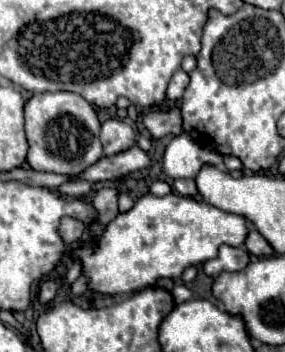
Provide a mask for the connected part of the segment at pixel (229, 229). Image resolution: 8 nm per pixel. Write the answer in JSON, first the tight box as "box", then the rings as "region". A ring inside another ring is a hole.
{"box":[74,194,250,294],"region":[[[146,194],[136,202],[136,206],[130,212],[118,214],[108,224],[102,238],[88,240],[84,248],[74,252],[74,256],[82,260],[84,274],[88,274],[92,290],[104,292],[104,294],[106,292],[126,294],[126,292],[136,292],[136,290],[154,286],[158,278],[180,278],[180,274],[188,266],[198,266],[206,260],[212,260],[222,244],[242,246],[246,242],[248,230],[250,230],[248,220],[244,216],[224,212],[206,202],[196,202],[194,198],[182,198],[178,194],[166,194],[166,196]]]}

